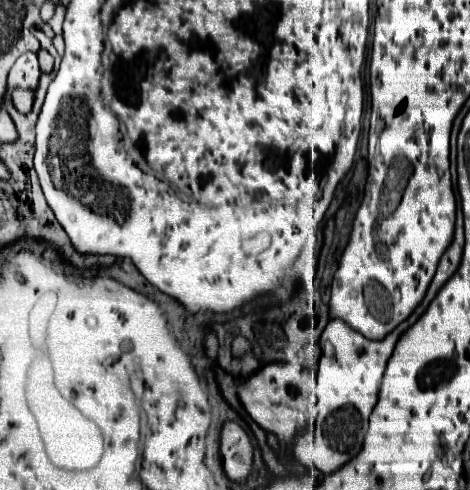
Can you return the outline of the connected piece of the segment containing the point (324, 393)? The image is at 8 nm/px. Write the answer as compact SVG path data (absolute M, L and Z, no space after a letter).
M410 316L384 340L368 340L366 336L352 332L352 328L348 328L348 324L344 324L342 320L328 322L320 338L322 356L318 366L318 386L316 386L318 416L310 426L300 430L296 436L292 444L292 454L296 460L304 462L304 456L308 452L310 464L316 466L320 472L330 474L334 472L334 468L340 468L352 456L356 456L356 452L360 452L368 416L376 404L378 384L384 374L386 362L394 350L396 340L412 322L416 320Z

